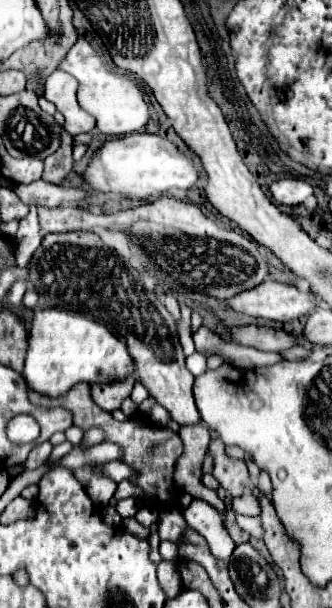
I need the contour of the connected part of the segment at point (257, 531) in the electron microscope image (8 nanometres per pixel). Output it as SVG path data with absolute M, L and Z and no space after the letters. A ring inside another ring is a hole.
M238 515L238 525L248 531L252 537L256 539L262 539L264 537L264 527L260 523L260 517L244 517L244 515Z

